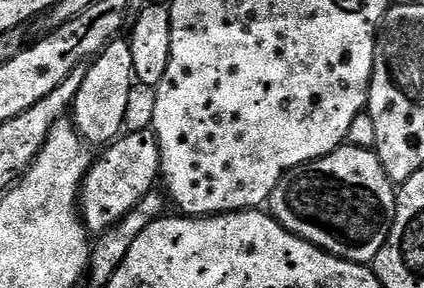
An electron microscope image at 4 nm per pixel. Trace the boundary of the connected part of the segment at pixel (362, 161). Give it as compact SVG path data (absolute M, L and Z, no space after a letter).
M347 142L341 148L286 172L271 194L268 208L274 219L292 234L315 244L317 248L331 252L334 256L339 256L342 260L370 266L373 265L376 254L380 254L392 230L397 201L395 185L390 183L377 152L368 148L357 148Z

